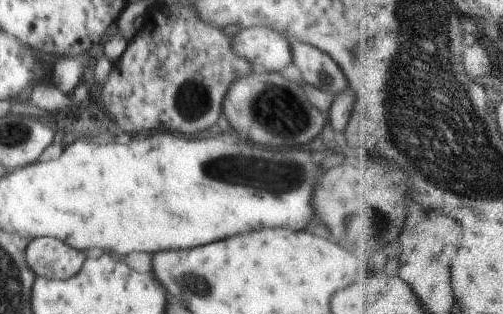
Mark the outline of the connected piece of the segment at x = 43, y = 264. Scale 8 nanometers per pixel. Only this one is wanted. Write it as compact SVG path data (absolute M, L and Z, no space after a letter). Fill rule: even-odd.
M43 236L28 244L26 260L36 277L65 281L78 274L86 257L84 251L77 251L54 237Z

